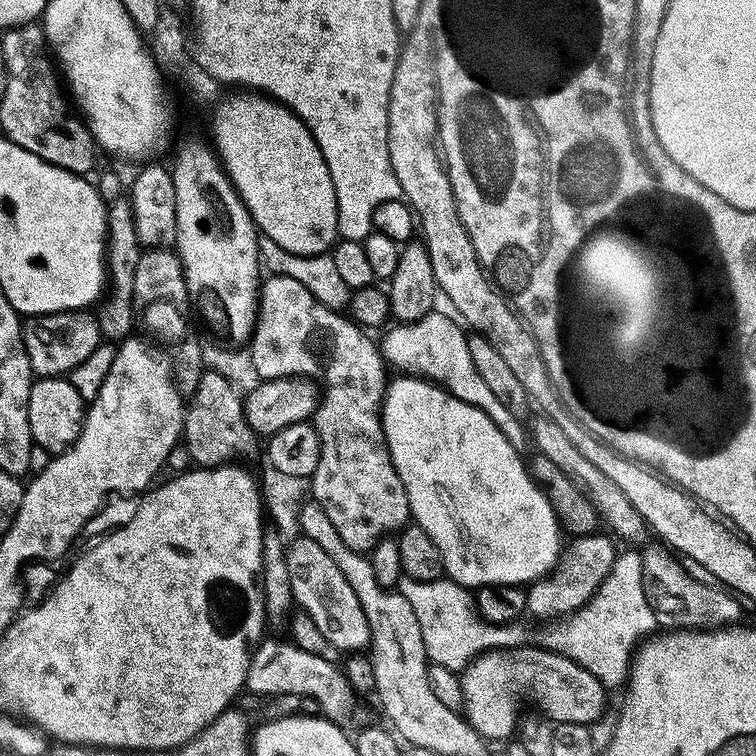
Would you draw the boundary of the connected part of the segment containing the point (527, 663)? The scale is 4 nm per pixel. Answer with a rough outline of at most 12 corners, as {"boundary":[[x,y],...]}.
{"boundary":[[540,646],[485,652],[464,669],[462,710],[511,741],[532,692],[553,725],[596,726],[609,689]]}

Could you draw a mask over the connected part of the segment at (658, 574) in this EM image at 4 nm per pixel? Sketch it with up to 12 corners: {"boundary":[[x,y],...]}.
{"boundary":[[667,547],[643,549],[646,598],[661,629],[743,621],[729,589],[698,582]]}

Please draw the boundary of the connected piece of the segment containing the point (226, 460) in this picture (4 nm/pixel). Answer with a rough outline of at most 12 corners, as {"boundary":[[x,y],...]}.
{"boundary":[[205,371],[183,447],[218,468],[261,451],[245,397]]}

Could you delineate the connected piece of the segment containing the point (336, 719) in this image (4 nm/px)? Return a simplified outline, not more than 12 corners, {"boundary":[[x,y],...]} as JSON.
{"boundary":[[265,639],[246,688],[310,697],[349,727],[360,701],[337,663]]}

